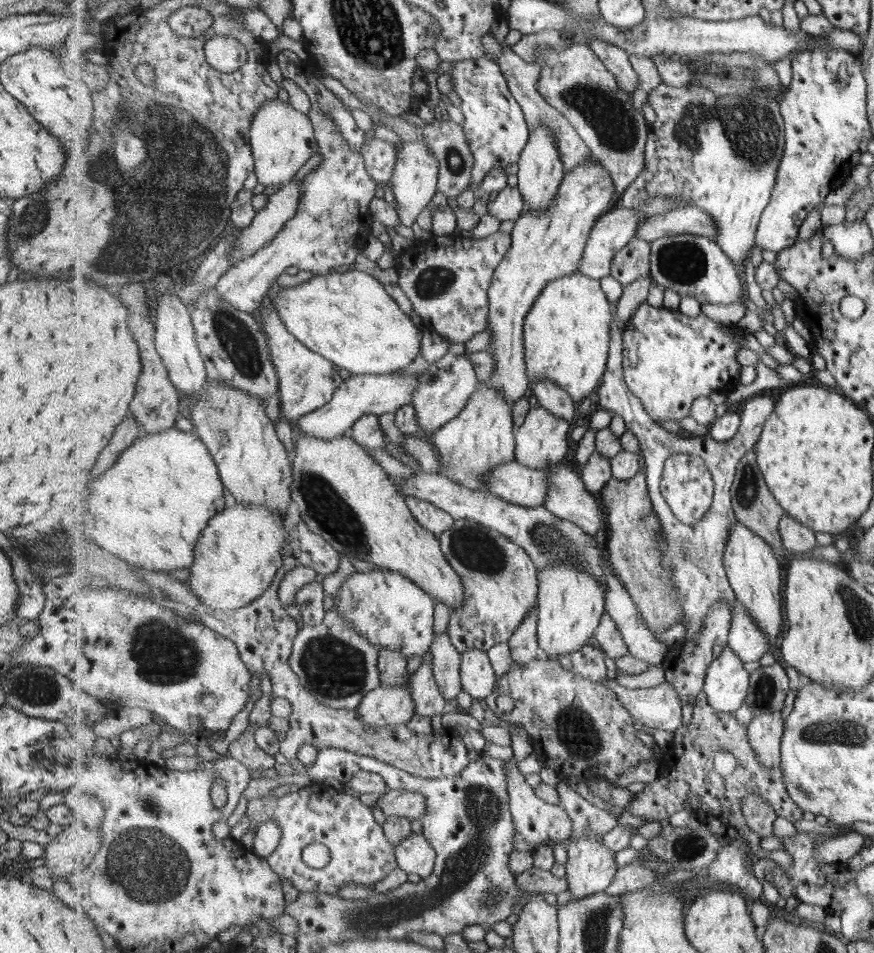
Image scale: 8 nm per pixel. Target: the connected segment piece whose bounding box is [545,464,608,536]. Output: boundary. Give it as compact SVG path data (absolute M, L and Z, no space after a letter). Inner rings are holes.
M562 464L551 465L548 470L549 498L545 502L545 507L556 514L559 518L574 522L585 532L597 536L597 534L607 534L608 521L604 516L604 508L600 498L597 498L585 486L581 474L573 472L569 466Z

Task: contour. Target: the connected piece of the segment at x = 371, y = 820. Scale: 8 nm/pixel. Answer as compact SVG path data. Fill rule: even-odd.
M312 782L297 792L289 793L279 798L269 795L269 797L265 797L265 801L267 803L262 804L260 800L251 799L247 802L247 811L245 814L251 818L252 824L256 819L258 826L264 819L268 819L269 817L280 824L283 837L277 851L269 857L269 864L281 879L283 878L283 880L291 882L299 890L299 893L321 891L322 893L338 896L336 894L337 890L341 886L345 886L345 884L359 883L369 886L383 880L393 870L399 868L398 861L396 860L396 848L386 838L384 825L377 822L377 818L373 816L371 807L365 806L359 800L359 797L345 794L344 790L335 790L335 788L325 785L322 782ZM317 843L325 844L331 850L331 861L325 868L321 868L321 870L307 866L303 862L303 858L301 858L301 854L303 854L303 850L307 846Z

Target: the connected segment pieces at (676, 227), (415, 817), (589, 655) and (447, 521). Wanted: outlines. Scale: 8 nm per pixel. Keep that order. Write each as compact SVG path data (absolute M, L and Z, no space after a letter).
M679 206L671 212L656 214L641 223L637 238L645 242L676 234L705 235L717 242L718 226L709 213L694 206Z
M390 789L377 801L378 806L386 817L409 819L416 825L425 816L427 797L417 791L400 791Z
M592 642L576 653L559 657L558 661L575 674L590 678L593 682L603 682L607 676L605 653L597 643Z
M412 496L406 498L406 503L415 518L427 530L434 532L437 538L440 538L441 534L447 533L449 529L455 528L457 520L453 518L453 515L441 510L431 502Z

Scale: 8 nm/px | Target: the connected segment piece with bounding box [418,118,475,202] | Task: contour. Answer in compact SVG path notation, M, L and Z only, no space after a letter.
M436 118L427 126L421 128L419 141L427 141L431 147L435 158L440 163L440 177L438 180L438 190L447 196L452 202L463 192L470 188L473 182L472 172L475 166L475 158L471 153L462 125L453 120L440 120Z

